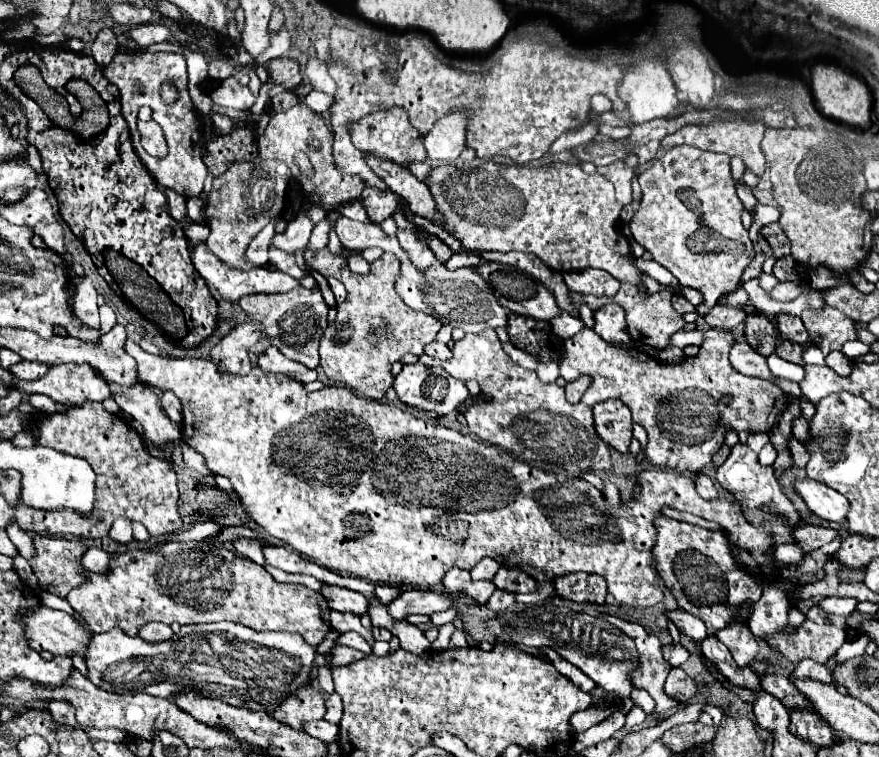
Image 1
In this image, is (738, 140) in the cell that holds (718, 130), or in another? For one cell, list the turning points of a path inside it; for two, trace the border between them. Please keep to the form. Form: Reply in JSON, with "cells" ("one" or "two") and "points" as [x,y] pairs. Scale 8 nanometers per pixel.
{"cells":"one","points":[[728,138]]}

